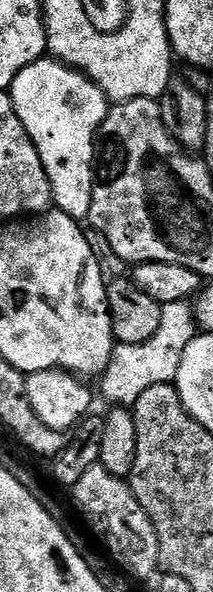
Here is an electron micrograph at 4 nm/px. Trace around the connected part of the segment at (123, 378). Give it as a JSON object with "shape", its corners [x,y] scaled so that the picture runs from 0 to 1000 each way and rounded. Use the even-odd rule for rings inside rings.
{"shape":[[[883,508],[761,515],[756,527],[746,557],[709,574],[662,583],[554,579],[535,586],[526,605],[465,639],[465,666],[507,677],[507,684],[615,689],[676,659],[700,659],[718,650],[826,644],[859,593],[925,566],[920,541]]]}

